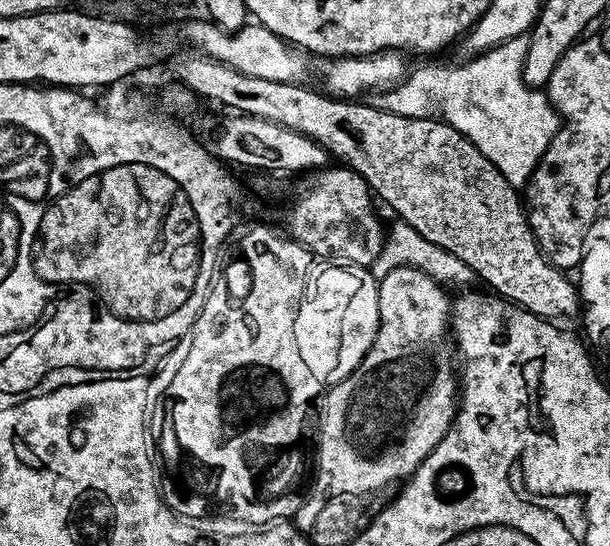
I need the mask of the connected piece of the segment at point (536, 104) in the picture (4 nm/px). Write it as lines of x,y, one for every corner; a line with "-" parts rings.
529,34
518,35
509,41
505,41
501,45
491,47
484,51
482,55
476,55
468,58
467,63
423,63
420,67
412,66
403,79
395,87
390,87
386,91
378,92
374,96
374,106
380,107
385,113
397,113
397,117
413,117
414,119
442,119
453,129
457,129
470,143
480,151
485,157
489,157
489,161
493,161
493,165
505,177
505,181
509,181
509,185
513,185
516,189
523,189
530,184
531,174
539,169
541,157
546,155
549,145
555,140
555,134
561,130
561,116
555,111
555,107
547,99
547,92
543,89
536,89
525,85
523,80
523,66
525,65
525,49
529,49

